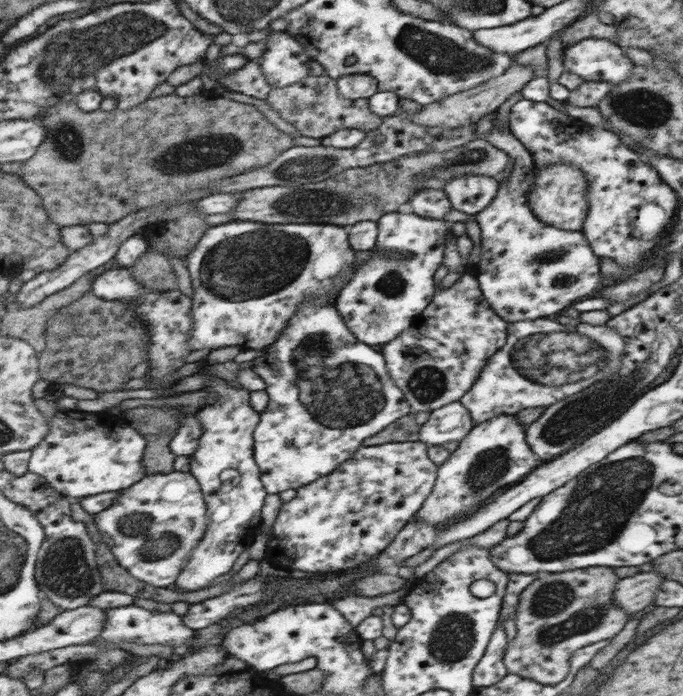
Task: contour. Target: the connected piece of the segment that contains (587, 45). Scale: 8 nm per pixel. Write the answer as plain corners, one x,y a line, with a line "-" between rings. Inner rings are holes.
586,38
576,42
570,48
554,48
554,50
561,54
562,66
565,66
566,70
572,74
581,76
584,81
592,80
592,82
596,82
606,80
613,85
620,84
624,80
631,78
632,72
636,70
636,65
624,53
622,47
608,39

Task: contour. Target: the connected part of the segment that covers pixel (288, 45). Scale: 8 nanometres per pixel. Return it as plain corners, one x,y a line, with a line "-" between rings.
286,31
270,34
266,49
260,60
260,69
272,87
290,86
310,74
308,57
304,46

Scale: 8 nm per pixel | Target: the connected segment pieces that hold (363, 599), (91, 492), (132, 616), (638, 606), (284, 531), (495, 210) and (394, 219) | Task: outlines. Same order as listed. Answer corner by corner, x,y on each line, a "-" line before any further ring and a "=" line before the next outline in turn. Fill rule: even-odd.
415,577
408,580
408,584
396,592
390,592
390,594
384,594
380,596
348,596
342,599
338,599
332,602
332,605
350,621
353,628
356,627
364,620
372,615
372,611
375,608
382,608
386,605
396,606
404,596
406,596
409,588
414,584
412,580
=
59,411
50,420
52,432
34,448
30,471
44,476
56,491
85,499
124,491
137,485
146,474
145,451
149,441
130,426
102,422
100,417
79,411
=
132,604
108,609
106,615
109,616
109,622
101,639
114,643
126,640
139,644
167,644
173,648
182,645
190,647
193,644
194,637
198,634
196,631
186,629
186,626
181,623
181,616
174,613
174,610
168,613
158,613
=
654,570
621,578
614,591
614,603
626,609
628,614
638,614
648,610
656,598
656,592
666,579
664,575
=
420,440
362,446
337,471
301,487
290,502
280,507
264,558
274,568
288,569
295,574
336,572
368,562
390,546
432,494
440,466
432,460
428,450
429,446
=
498,112
492,114
493,127
484,139
508,153
514,164
508,182
500,183
496,198
475,216
481,230
481,257
472,272
480,281
486,300
505,321
546,318
598,288
600,260
588,246
585,233
556,228
533,212
529,194
534,188
534,156
508,126
495,125
=
398,211
385,214
377,220
378,234
374,250
380,255
360,267
338,294
337,308
346,326
357,340
364,344
384,344
397,339
422,311
432,302
434,272
440,268
446,248
446,234
452,222
418,216
417,213
402,214
-
406,252
408,256
392,259
390,254

